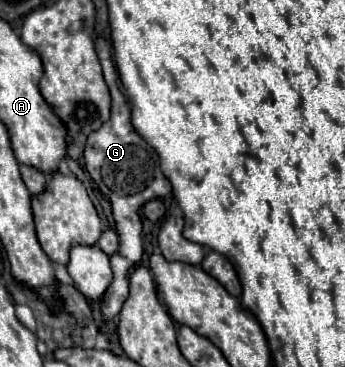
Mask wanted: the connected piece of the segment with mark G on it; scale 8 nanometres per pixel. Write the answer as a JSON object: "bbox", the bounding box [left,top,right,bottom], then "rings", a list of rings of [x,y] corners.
{"bbox":[85,36,171,324],"rings":[[[95,36],[95,50],[99,56],[99,62],[103,66],[103,78],[111,90],[111,118],[109,122],[105,122],[97,132],[93,132],[87,138],[85,144],[85,168],[91,174],[91,178],[97,182],[99,190],[109,198],[111,206],[113,206],[113,218],[115,218],[115,230],[119,234],[119,250],[117,254],[111,254],[111,270],[113,270],[113,282],[103,298],[101,304],[101,312],[105,318],[105,324],[111,322],[127,294],[129,294],[129,284],[127,284],[127,276],[131,272],[131,268],[135,268],[135,264],[141,260],[143,254],[143,246],[141,246],[141,218],[139,218],[139,208],[143,206],[143,202],[153,200],[153,198],[163,198],[171,192],[171,184],[169,180],[163,176],[161,168],[159,168],[159,156],[157,152],[137,134],[137,130],[131,124],[131,108],[127,98],[121,94],[119,84],[117,84],[117,70],[113,66],[111,60],[111,46],[103,36]]]}

